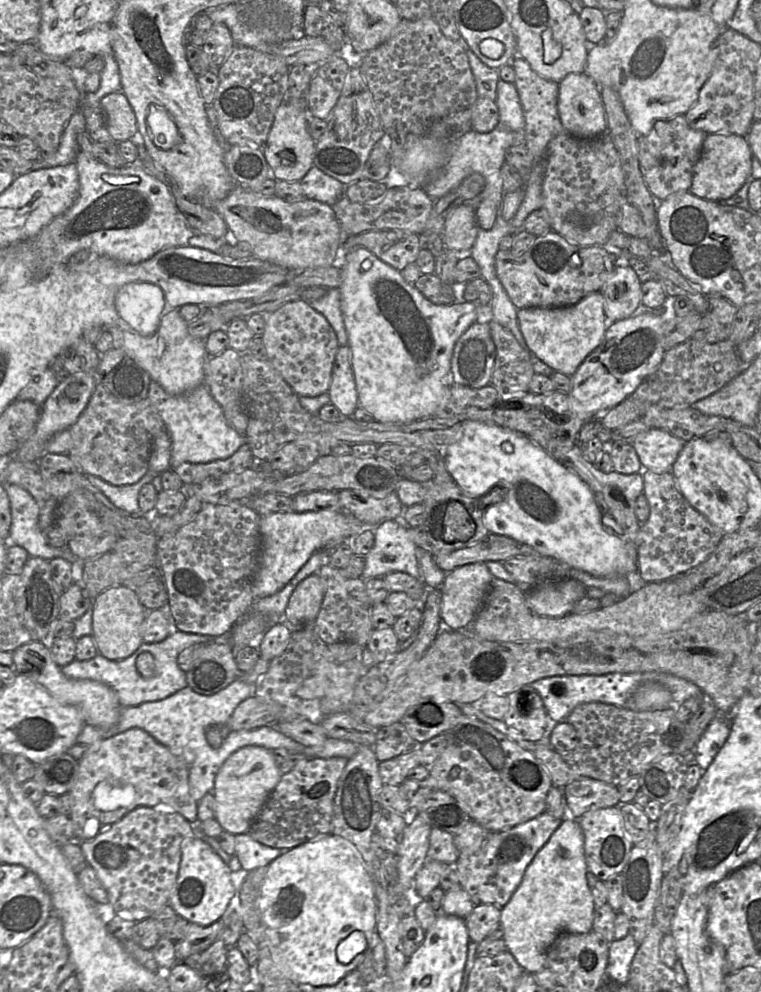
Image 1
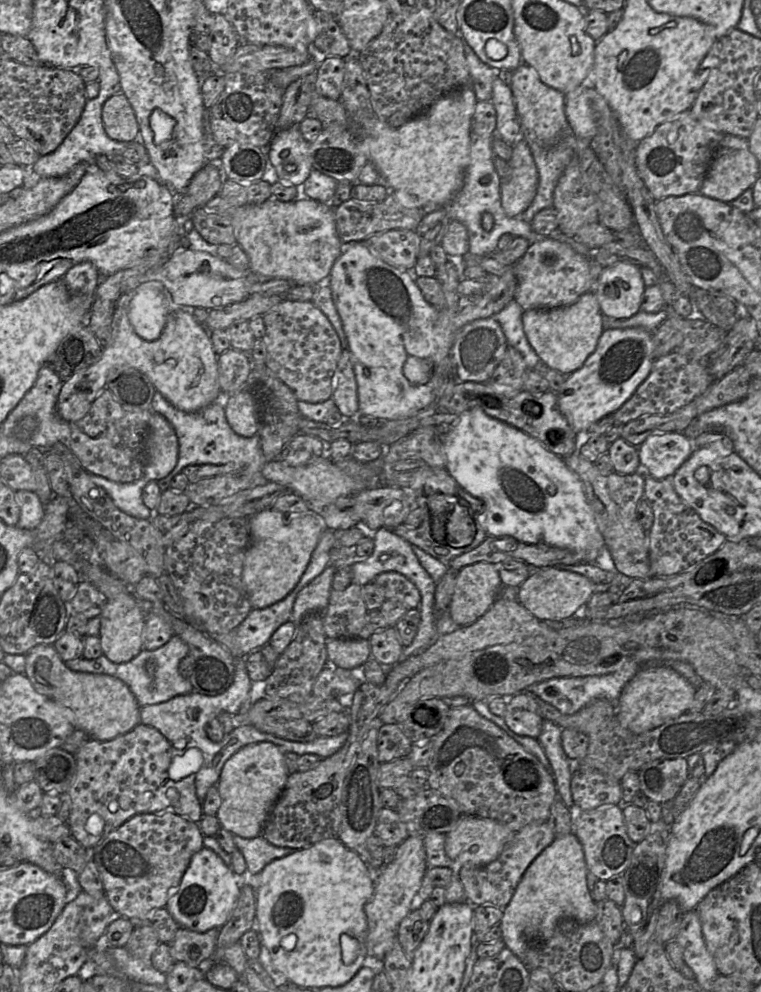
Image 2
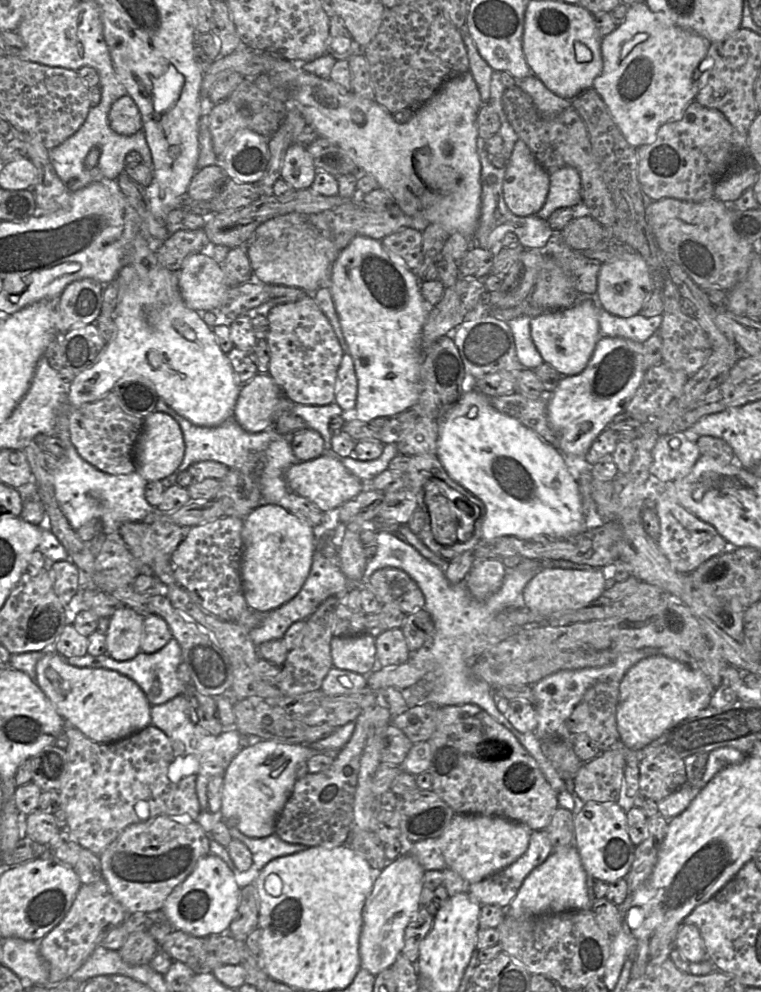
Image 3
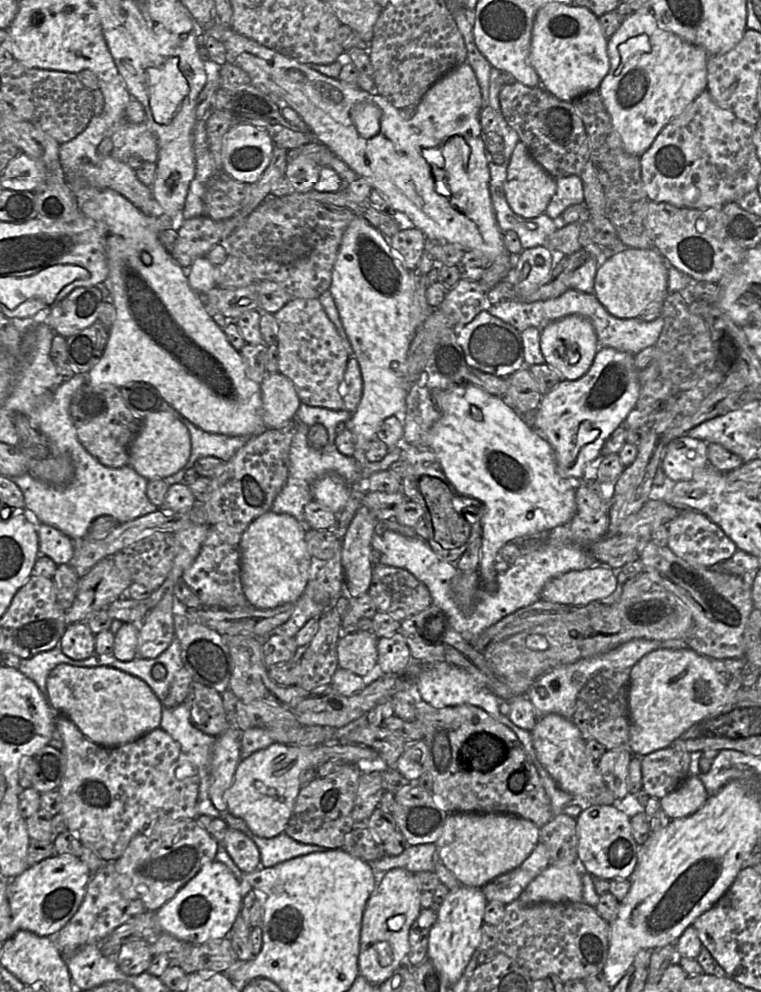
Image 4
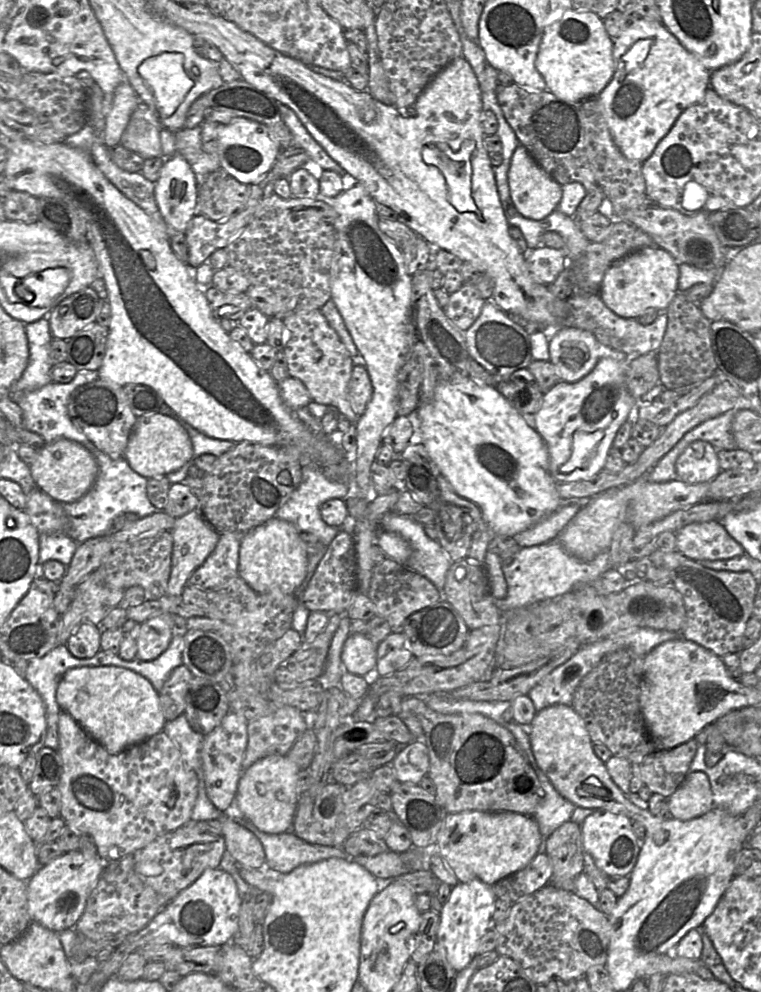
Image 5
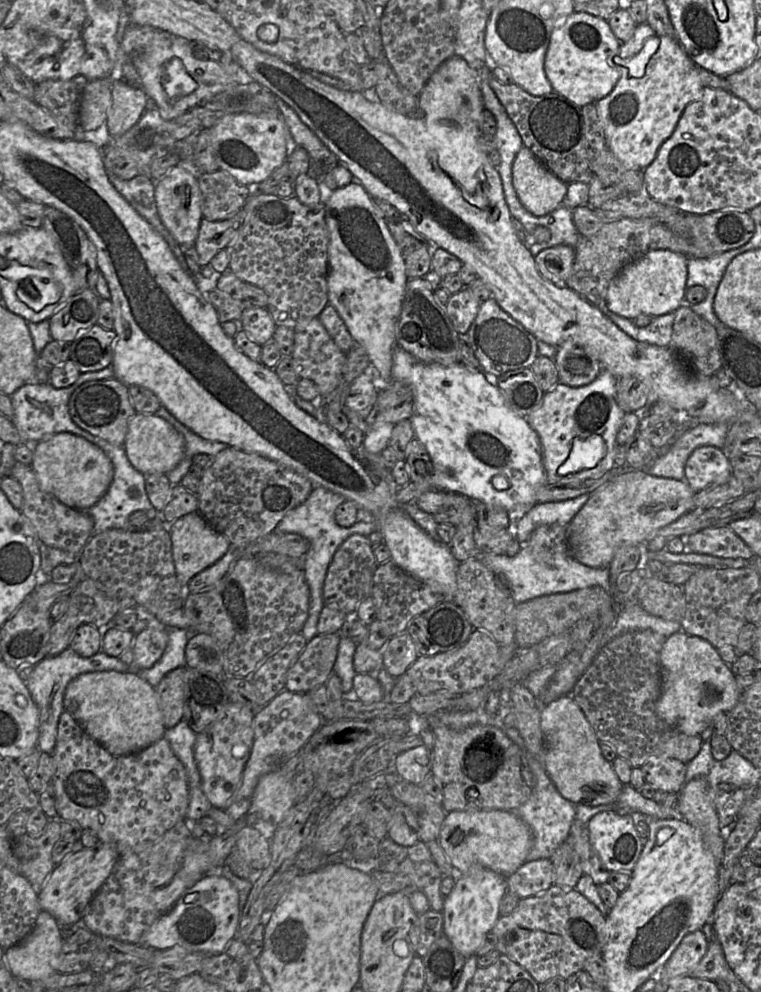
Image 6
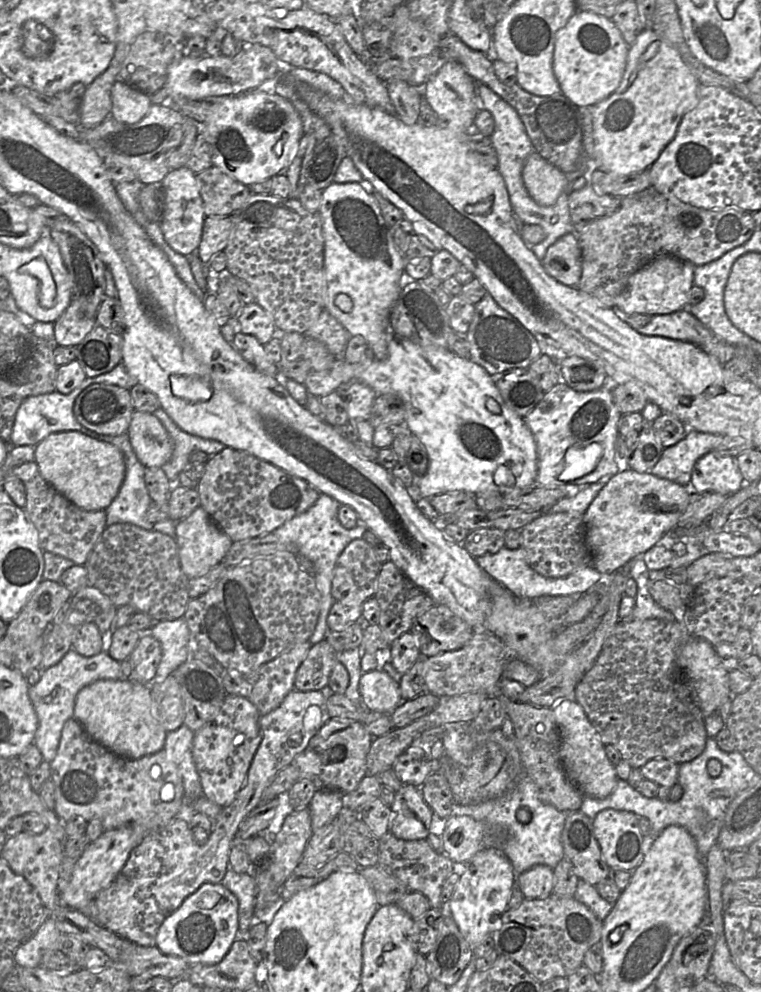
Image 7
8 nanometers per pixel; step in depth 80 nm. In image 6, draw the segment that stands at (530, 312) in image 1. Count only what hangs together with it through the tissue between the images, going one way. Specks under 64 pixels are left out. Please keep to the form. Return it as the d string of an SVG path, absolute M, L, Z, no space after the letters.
M563 342L557 347L554 361L559 381L572 387L592 383L603 370L595 357L572 342Z

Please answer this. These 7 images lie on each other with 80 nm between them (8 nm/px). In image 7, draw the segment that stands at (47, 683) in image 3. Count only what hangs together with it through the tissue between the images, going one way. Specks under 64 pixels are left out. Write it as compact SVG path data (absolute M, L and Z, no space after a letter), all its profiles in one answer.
M135 680L95 681L77 694L74 718L93 740L118 756L138 759L164 748L167 731L160 721L150 685Z

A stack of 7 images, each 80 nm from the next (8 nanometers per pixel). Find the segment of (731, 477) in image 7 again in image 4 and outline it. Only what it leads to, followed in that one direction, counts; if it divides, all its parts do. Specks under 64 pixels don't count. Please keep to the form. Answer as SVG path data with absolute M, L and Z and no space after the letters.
M683 435L664 448L661 460L661 469L670 481L689 481L693 478L696 470L707 466L708 443Z

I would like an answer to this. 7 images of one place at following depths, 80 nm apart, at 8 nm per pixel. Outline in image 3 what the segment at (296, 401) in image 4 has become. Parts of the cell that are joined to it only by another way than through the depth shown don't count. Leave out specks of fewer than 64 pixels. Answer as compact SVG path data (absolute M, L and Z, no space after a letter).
M258 373L241 387L233 418L247 432L256 433L274 426L277 417L284 411L291 411L296 403L291 401L276 381L267 373Z

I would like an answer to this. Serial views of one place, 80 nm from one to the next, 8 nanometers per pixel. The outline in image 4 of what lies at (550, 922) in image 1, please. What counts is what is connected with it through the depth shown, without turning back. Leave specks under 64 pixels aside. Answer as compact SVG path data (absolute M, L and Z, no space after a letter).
M551 863L527 885L518 900L525 904L581 902L583 901L581 873L579 864L557 866Z

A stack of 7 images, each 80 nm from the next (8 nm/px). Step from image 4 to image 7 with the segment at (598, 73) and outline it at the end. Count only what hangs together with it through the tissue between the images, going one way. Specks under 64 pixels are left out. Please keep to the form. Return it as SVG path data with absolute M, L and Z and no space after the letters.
M576 11L555 38L552 67L561 93L578 107L594 106L607 99L621 83L628 51L628 44L610 18Z

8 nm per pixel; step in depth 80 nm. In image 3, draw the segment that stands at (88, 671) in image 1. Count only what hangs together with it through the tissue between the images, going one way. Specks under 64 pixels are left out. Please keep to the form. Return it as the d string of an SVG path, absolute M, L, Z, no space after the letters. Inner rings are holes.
M174 637L159 651L152 654L140 651L136 657L127 661L117 661L106 654L100 656L86 654L82 657L71 657L65 660L74 667L104 668L127 676L142 689L151 706L164 704L178 695L183 695L188 688L188 685L183 683L177 675L178 666L182 662L182 653L180 645ZM154 680L159 681L160 693L158 695L153 695L151 692Z

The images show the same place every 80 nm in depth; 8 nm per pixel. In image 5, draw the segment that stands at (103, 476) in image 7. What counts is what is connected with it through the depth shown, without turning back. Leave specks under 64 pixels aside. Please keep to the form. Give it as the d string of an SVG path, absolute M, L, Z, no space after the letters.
M68 439L46 443L39 449L36 460L29 468L37 487L59 503L72 503L81 499L93 486L99 470L91 452Z

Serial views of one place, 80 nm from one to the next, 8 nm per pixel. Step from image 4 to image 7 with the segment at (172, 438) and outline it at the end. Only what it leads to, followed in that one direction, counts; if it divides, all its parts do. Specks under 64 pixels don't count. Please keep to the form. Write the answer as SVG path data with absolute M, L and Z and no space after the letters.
M135 410L127 434L134 453L146 468L161 468L171 458L173 441L154 414Z

